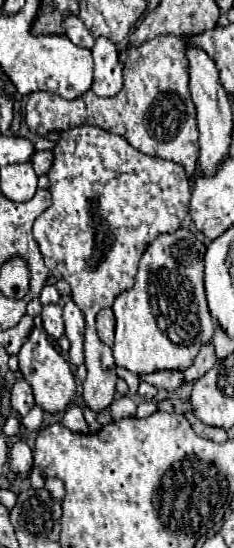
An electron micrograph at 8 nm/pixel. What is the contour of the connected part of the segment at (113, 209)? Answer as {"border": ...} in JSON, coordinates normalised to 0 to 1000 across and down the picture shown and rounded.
{"border":[[[329,230],[269,241],[244,255],[235,292],[201,325],[218,332],[209,350],[226,372],[175,387],[141,409],[141,431],[184,464],[192,485],[244,511],[278,511],[303,522],[303,544],[363,577],[363,668],[372,690],[355,697],[355,726],[406,752],[440,748],[483,734],[491,719],[491,661],[474,635],[440,628],[406,606],[406,577],[440,562],[474,562],[491,544],[551,526],[585,500],[585,482],[628,449],[697,423],[739,423],[774,412],[808,387],[816,339],[791,310],[722,292],[628,285],[568,270],[526,248],[449,241],[415,230]]]}

